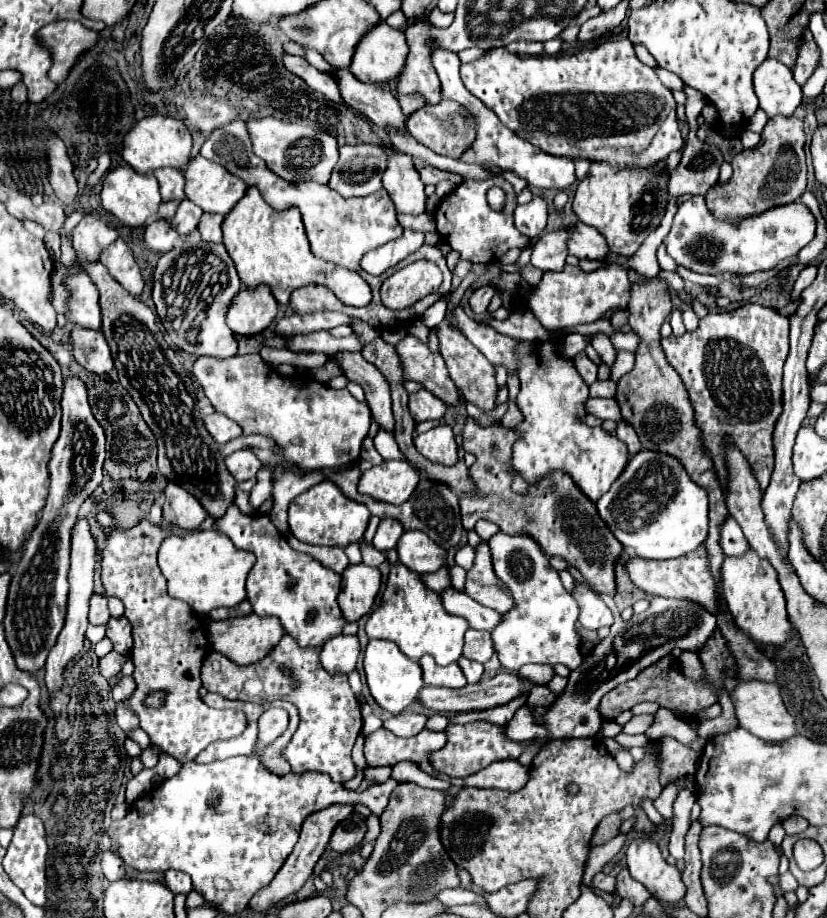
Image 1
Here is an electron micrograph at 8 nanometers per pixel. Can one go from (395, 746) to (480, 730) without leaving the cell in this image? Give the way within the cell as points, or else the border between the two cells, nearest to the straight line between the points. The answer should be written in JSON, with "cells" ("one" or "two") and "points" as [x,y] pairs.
{"cells":"two","points":[[431,759],[432,754],[440,752],[440,750],[443,749],[443,747],[445,747],[447,743],[447,736],[444,732]]}

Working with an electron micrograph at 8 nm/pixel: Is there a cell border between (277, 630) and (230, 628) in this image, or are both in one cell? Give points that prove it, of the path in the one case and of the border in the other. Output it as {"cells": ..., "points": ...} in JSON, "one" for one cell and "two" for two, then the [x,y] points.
{"cells":"one","points":[[253,634]]}

